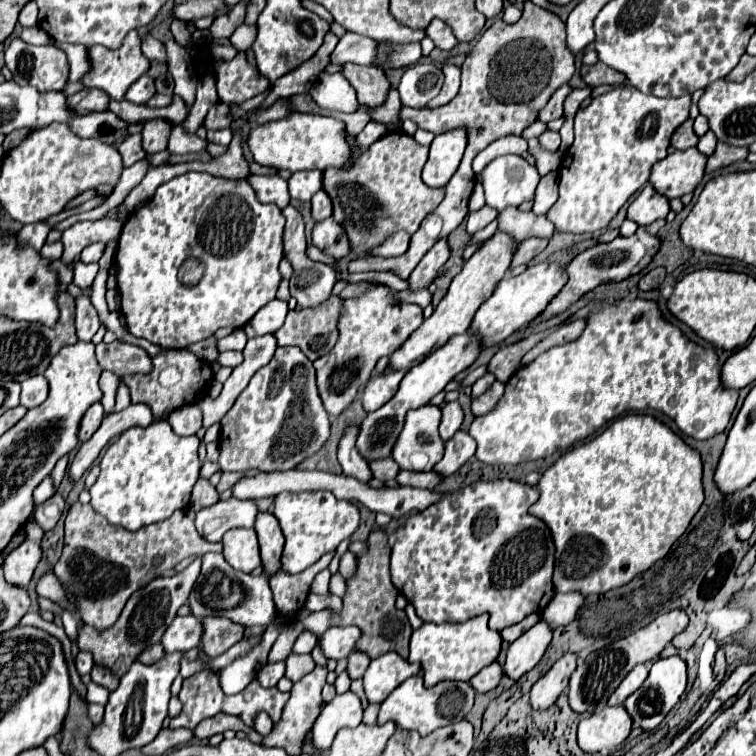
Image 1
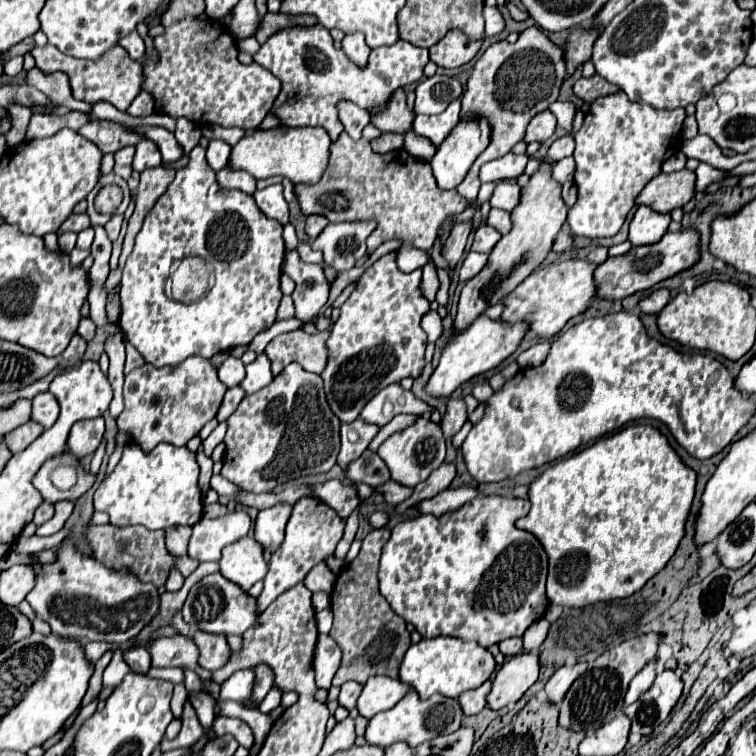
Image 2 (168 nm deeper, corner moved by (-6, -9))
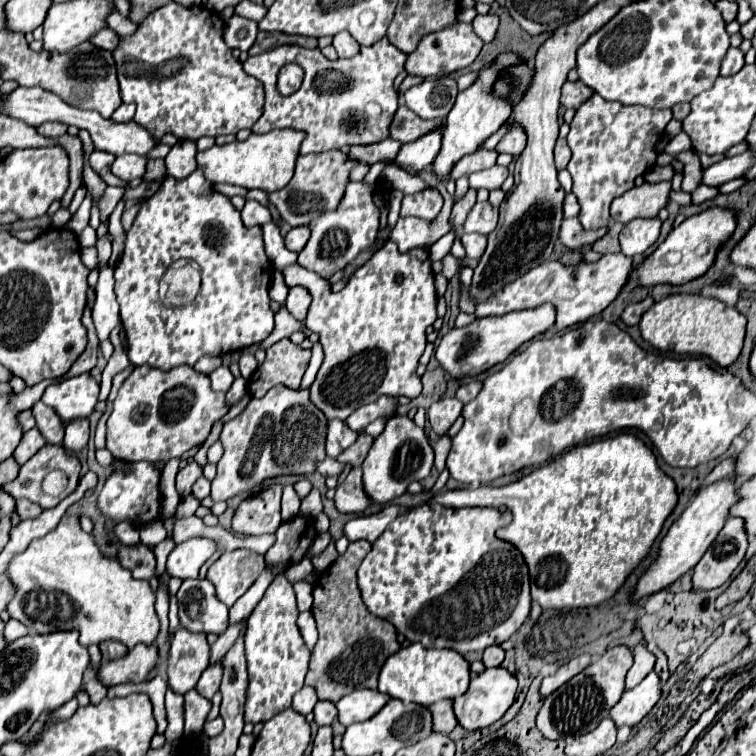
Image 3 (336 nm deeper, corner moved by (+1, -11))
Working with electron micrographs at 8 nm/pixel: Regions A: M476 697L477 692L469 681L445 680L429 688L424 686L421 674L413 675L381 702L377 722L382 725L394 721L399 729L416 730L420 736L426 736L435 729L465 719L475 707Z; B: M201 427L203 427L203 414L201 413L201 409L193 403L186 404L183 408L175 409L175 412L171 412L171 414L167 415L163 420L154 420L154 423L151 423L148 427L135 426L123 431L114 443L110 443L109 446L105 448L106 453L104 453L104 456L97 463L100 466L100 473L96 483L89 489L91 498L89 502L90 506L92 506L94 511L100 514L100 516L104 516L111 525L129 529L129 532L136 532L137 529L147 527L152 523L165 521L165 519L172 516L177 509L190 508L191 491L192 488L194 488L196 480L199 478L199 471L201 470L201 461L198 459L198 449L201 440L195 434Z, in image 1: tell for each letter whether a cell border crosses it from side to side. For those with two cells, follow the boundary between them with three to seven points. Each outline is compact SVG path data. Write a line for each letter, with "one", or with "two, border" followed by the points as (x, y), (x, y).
A: one
B: two, border (166, 417), (167, 422), (178, 434), (195, 434)

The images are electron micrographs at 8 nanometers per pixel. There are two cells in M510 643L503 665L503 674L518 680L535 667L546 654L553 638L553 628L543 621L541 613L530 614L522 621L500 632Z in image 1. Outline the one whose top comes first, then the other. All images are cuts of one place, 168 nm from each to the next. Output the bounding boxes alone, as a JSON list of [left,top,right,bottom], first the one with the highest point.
[[500,613,543,644],[503,621,553,680]]

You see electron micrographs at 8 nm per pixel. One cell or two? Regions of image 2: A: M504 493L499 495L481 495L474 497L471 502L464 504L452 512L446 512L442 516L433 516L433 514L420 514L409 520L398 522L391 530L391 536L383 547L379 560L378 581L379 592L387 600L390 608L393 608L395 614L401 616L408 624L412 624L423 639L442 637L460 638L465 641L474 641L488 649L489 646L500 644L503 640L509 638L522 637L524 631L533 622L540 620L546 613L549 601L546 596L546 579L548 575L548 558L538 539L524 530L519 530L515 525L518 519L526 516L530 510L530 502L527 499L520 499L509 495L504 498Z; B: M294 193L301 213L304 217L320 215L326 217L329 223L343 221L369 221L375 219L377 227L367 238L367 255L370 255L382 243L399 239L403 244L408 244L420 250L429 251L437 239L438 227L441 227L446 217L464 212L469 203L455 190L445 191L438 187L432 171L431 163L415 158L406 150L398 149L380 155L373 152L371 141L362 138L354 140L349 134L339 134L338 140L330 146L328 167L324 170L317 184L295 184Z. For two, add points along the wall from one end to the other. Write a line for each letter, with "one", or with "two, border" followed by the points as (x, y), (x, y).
A: one
B: one

